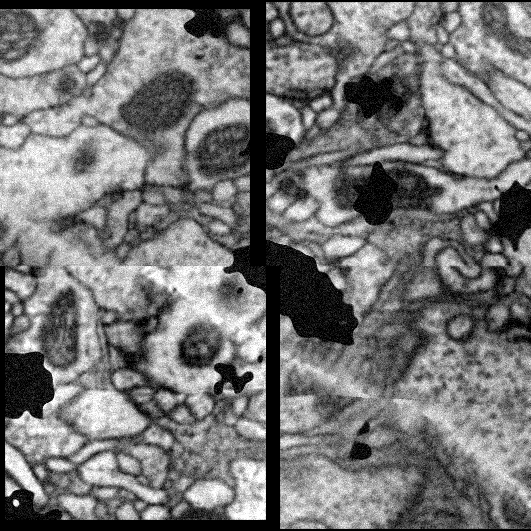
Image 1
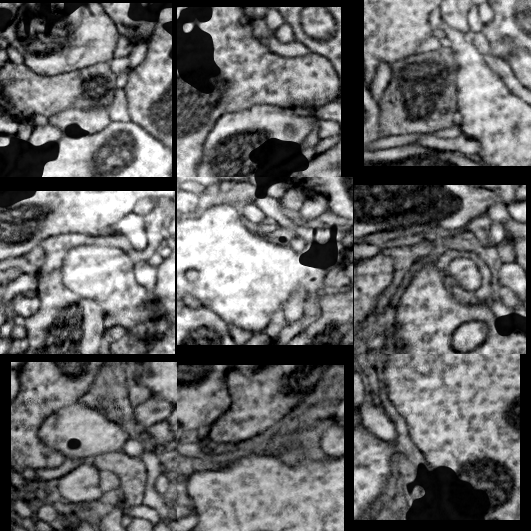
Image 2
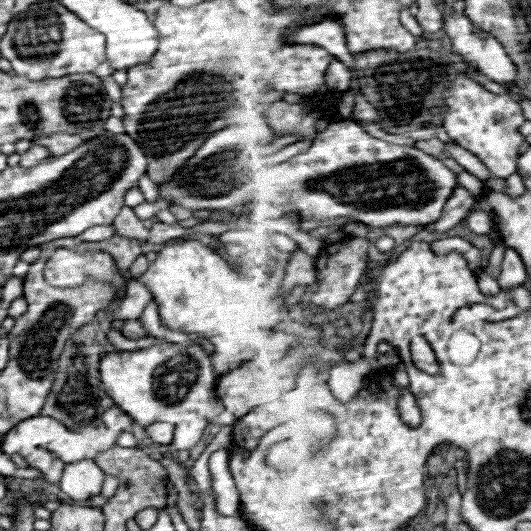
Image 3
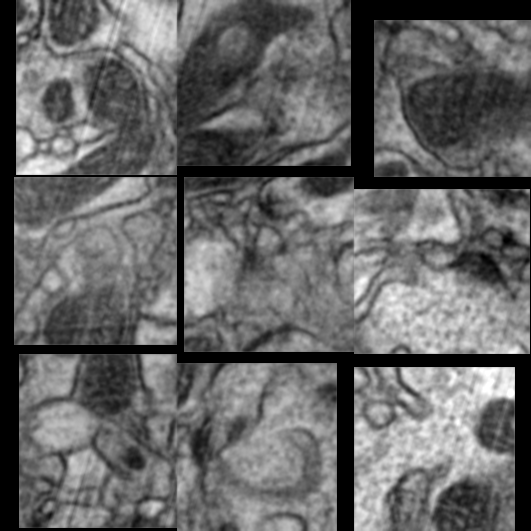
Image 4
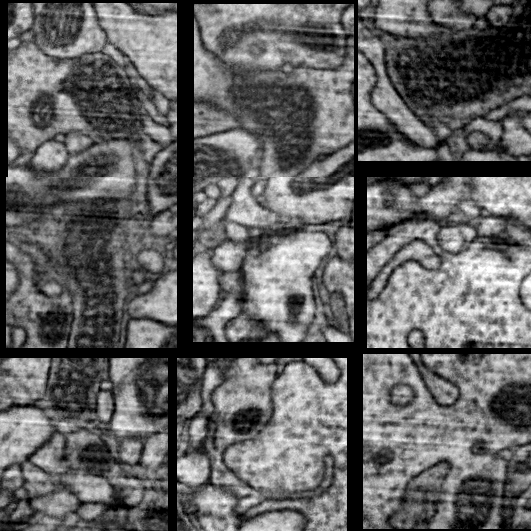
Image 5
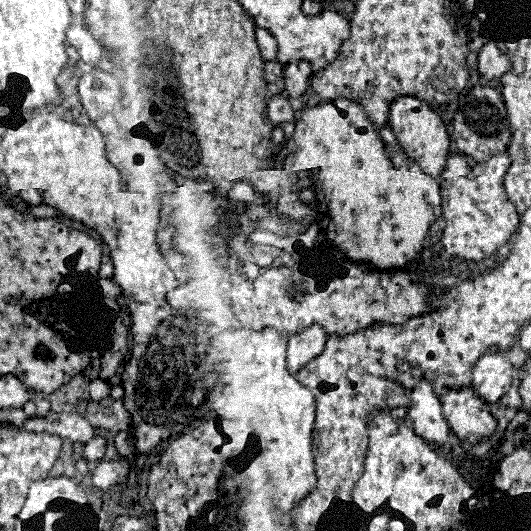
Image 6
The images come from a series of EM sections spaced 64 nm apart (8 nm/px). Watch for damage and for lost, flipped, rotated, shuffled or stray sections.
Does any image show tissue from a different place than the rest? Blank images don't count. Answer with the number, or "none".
6

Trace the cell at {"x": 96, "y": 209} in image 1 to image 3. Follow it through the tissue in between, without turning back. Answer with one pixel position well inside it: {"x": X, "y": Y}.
{"x": 127, "y": 224}

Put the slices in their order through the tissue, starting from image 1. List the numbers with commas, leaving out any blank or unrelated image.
1, 2, 3, 4, 5

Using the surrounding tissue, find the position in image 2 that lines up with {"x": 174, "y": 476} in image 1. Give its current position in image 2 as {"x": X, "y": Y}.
{"x": 158, "y": 491}

